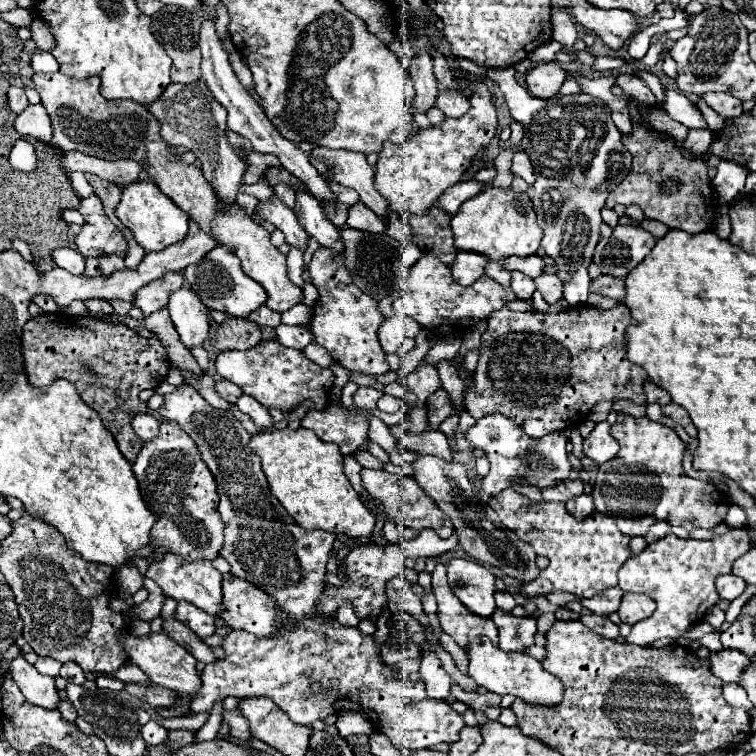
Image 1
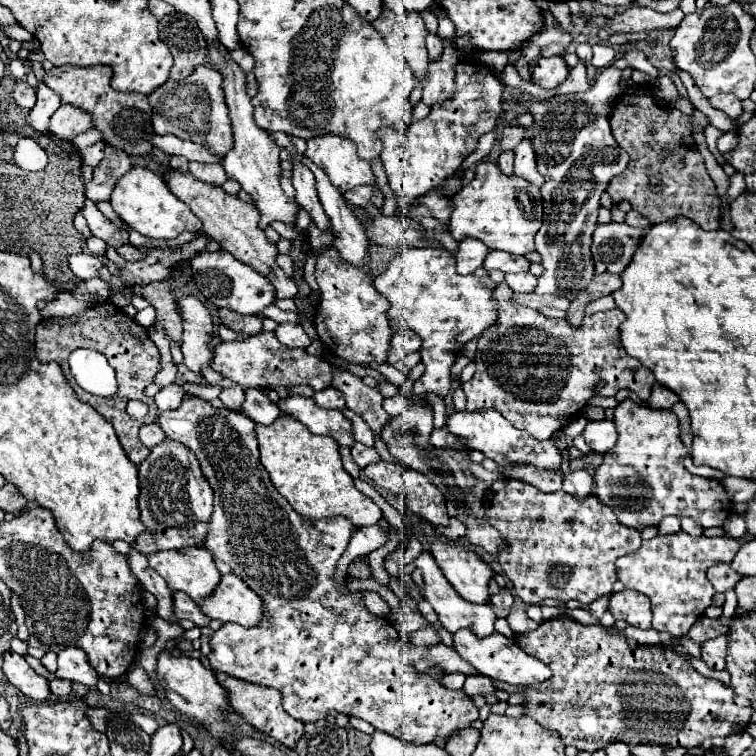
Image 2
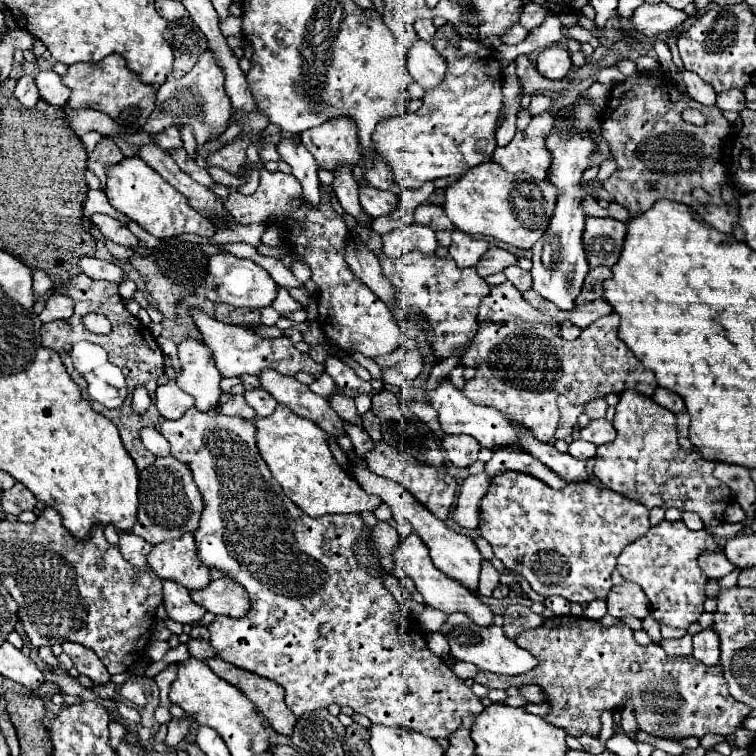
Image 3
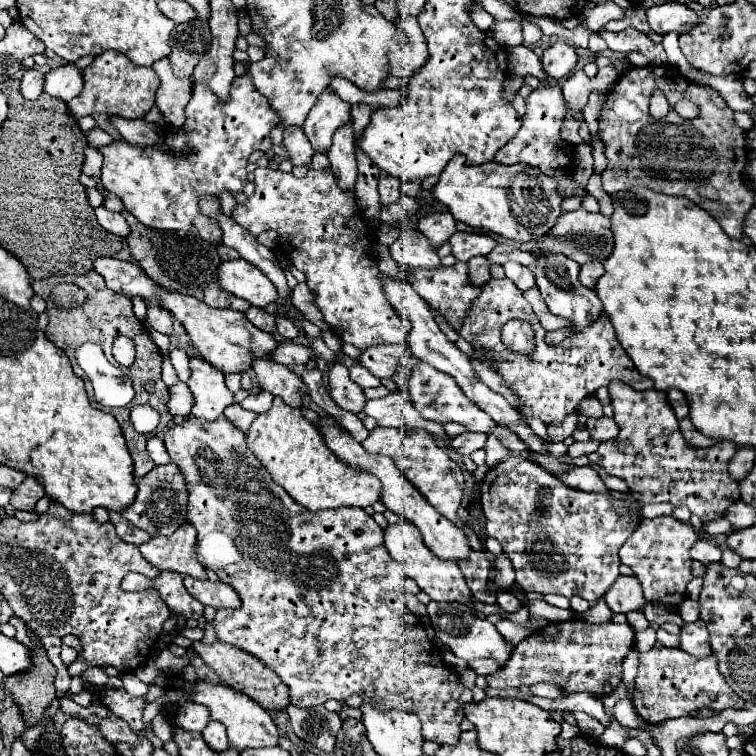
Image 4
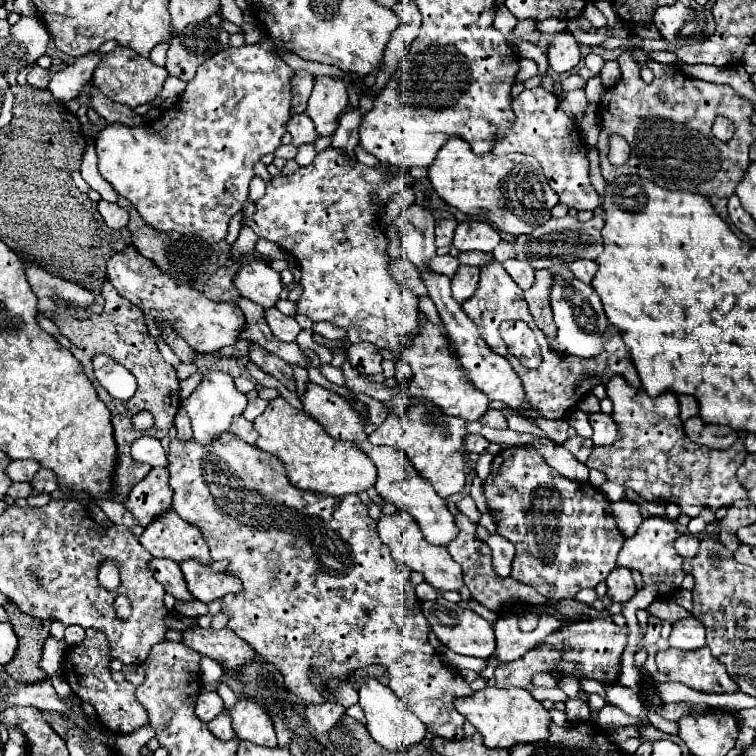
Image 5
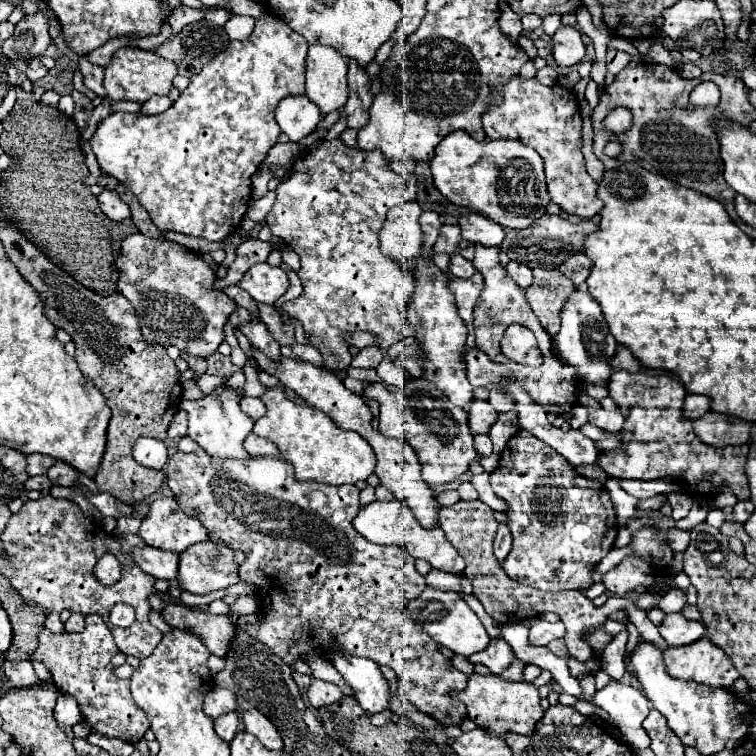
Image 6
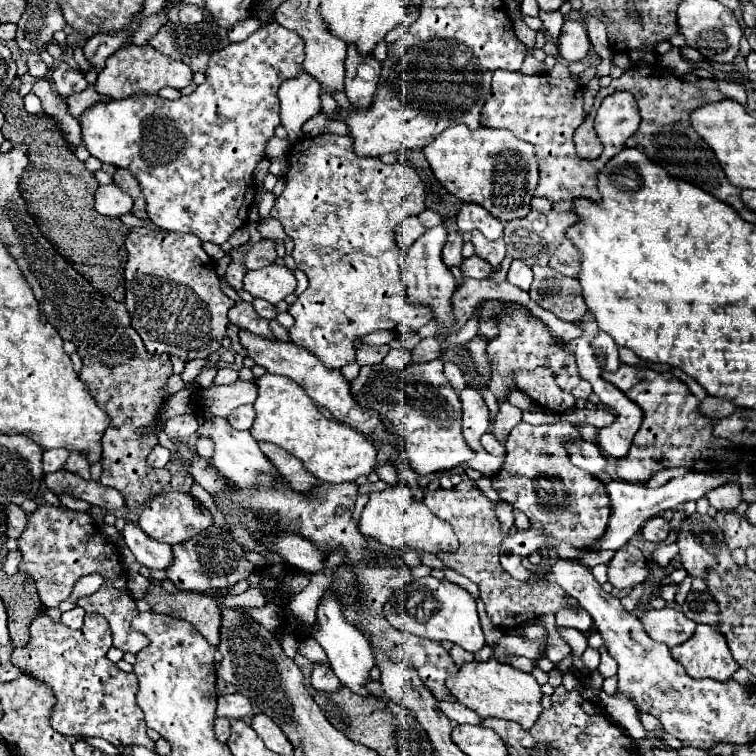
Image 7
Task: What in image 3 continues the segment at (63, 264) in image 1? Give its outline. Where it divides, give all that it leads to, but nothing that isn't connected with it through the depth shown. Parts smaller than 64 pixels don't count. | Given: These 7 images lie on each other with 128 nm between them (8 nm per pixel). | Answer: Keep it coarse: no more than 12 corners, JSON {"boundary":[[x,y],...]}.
{"boundary":[[82,258],[80,268],[92,280],[118,284],[124,272],[100,258]]}

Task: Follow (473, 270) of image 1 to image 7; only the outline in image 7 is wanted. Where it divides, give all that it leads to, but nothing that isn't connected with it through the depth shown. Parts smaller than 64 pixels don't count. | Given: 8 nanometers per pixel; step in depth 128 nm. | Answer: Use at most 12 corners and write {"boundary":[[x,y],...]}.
{"boundary":[[464,204],[462,232],[480,230],[488,240],[502,238],[504,224],[478,204]]}

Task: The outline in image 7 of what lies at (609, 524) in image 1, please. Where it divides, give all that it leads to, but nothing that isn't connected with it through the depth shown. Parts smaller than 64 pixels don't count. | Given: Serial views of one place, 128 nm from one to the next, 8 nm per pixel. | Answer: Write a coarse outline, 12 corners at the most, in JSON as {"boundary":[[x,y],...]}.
{"boundary":[[520,422],[492,476],[530,534],[504,538],[500,564],[558,542],[588,550],[608,526],[606,486],[568,460],[570,422]]}

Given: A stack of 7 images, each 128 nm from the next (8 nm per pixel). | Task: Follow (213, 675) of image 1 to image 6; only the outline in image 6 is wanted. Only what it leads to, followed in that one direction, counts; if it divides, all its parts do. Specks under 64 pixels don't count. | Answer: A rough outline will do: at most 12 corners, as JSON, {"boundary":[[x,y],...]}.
{"boundary":[[176,452],[166,482],[244,552],[288,666],[332,644],[460,726],[468,676],[406,604],[426,588],[352,526],[356,486],[276,456]]}

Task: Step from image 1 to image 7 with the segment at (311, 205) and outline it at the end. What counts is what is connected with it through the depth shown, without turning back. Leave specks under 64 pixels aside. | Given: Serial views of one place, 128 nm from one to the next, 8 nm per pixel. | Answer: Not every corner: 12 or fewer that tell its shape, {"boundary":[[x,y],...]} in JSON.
{"boundary":[[306,72],[280,86],[280,118],[290,144],[322,112],[320,84]]}

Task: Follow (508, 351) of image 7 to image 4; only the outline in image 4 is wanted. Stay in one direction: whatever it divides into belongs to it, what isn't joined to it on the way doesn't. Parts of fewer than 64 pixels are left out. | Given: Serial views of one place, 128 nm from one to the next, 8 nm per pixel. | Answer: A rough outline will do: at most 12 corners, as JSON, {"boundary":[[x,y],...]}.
{"boundary":[[510,320],[502,340],[514,352],[534,354],[528,322]]}

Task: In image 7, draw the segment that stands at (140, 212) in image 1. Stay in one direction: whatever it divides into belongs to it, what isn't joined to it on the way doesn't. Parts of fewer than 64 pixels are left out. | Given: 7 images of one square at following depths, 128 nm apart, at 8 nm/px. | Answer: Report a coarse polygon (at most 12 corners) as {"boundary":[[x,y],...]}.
{"boundary":[[278,22],[190,96],[90,106],[94,158],[156,226],[224,244],[304,40]]}

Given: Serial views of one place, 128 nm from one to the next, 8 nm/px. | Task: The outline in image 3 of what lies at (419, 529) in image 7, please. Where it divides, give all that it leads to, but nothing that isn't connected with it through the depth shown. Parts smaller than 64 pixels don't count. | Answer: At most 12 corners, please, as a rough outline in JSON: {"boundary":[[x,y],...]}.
{"boundary":[[416,534],[394,550],[424,602],[444,614],[462,612],[478,626],[492,610],[440,572]]}

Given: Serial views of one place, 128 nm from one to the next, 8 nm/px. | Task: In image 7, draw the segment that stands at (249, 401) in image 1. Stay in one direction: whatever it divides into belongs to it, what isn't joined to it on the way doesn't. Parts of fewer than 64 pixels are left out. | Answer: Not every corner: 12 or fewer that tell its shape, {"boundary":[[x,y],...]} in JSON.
{"boundary":[[238,406],[228,422],[236,430],[250,430],[254,406]]}

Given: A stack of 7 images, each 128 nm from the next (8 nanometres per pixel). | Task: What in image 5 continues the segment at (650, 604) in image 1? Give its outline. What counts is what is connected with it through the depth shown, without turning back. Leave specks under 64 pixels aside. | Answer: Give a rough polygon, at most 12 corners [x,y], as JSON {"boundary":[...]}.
{"boundary":[[628,568],[612,570],[608,598],[624,604],[636,594]]}

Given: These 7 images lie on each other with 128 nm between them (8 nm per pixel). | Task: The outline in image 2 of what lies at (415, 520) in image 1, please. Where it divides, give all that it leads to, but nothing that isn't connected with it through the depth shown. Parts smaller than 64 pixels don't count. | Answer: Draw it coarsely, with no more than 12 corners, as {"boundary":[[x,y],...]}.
{"boundary":[[400,462],[362,472],[408,512],[448,526],[444,496],[424,474]]}

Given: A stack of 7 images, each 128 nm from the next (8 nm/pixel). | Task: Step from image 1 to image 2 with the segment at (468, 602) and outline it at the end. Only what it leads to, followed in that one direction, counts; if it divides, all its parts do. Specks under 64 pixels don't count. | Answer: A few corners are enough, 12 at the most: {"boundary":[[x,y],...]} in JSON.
{"boundary":[[424,526],[430,552],[468,602],[490,600],[492,568],[468,546],[450,544]]}

